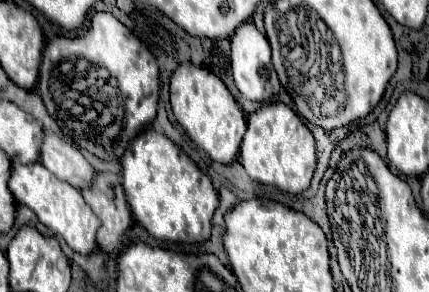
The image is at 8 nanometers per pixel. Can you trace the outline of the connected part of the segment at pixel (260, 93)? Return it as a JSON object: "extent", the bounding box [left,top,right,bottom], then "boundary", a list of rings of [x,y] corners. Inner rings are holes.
{"extent":[231,21,281,101],"boundary":[[[245,21],[243,25],[239,25],[239,29],[231,37],[231,69],[237,89],[251,101],[269,101],[281,89],[277,73],[271,63],[269,41],[265,39],[263,33],[257,31],[253,21]]]}

